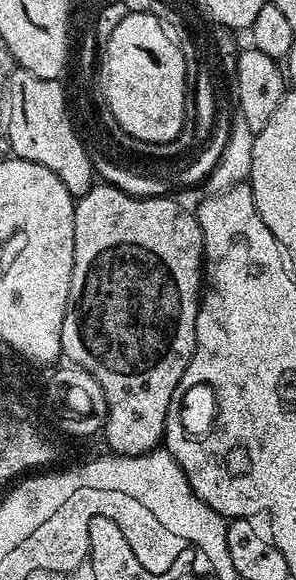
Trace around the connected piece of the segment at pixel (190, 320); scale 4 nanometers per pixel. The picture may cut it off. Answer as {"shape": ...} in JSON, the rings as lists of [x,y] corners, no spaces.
{"shape":[[[100,182],[98,185],[92,185],[89,193],[78,196],[75,205],[75,220],[73,221],[73,273],[71,274],[71,284],[69,285],[69,297],[67,298],[67,312],[63,318],[61,325],[61,345],[63,346],[62,354],[68,355],[70,362],[74,366],[85,369],[89,373],[93,373],[93,377],[97,381],[97,385],[101,385],[101,389],[105,393],[105,401],[107,402],[107,421],[103,425],[101,432],[102,438],[107,438],[107,443],[112,452],[116,455],[144,455],[147,451],[156,450],[163,442],[163,430],[165,429],[165,417],[169,413],[169,401],[173,401],[173,393],[179,390],[179,382],[181,381],[181,373],[185,373],[185,365],[189,365],[189,357],[193,357],[195,352],[195,326],[197,325],[197,313],[199,312],[199,300],[201,298],[201,284],[205,279],[205,260],[203,258],[203,240],[205,231],[199,228],[200,220],[194,214],[190,215],[185,208],[179,203],[174,203],[171,197],[158,198],[139,198],[123,192],[117,187],[113,187],[107,182]]]}

